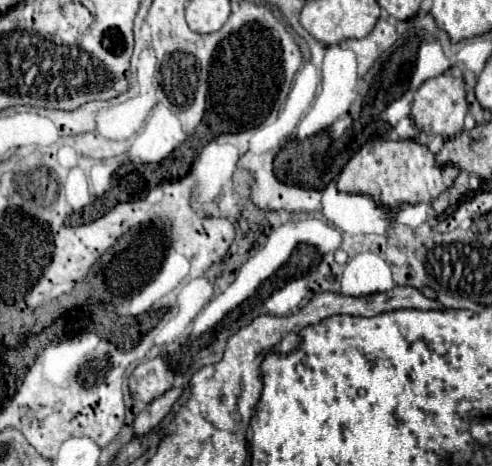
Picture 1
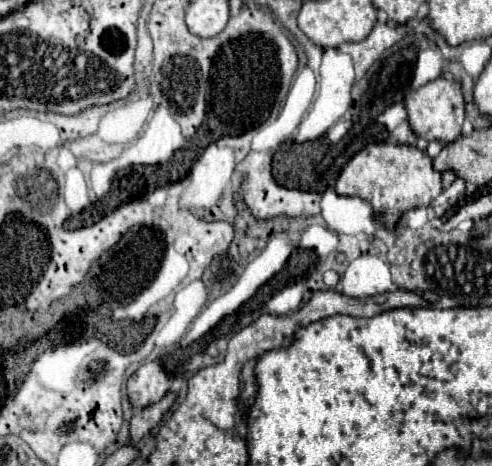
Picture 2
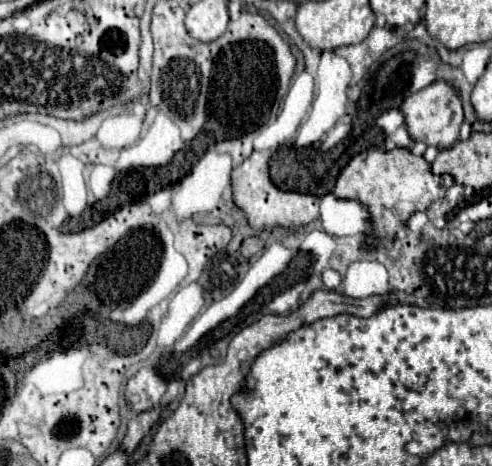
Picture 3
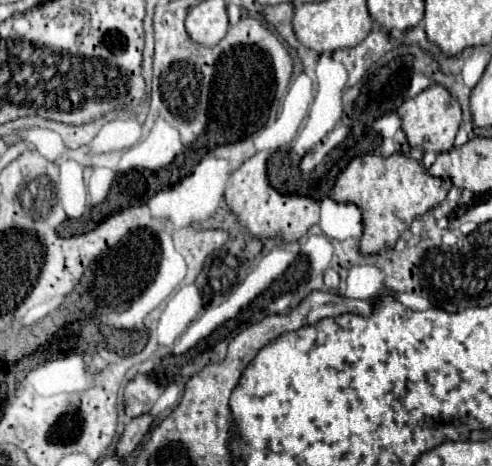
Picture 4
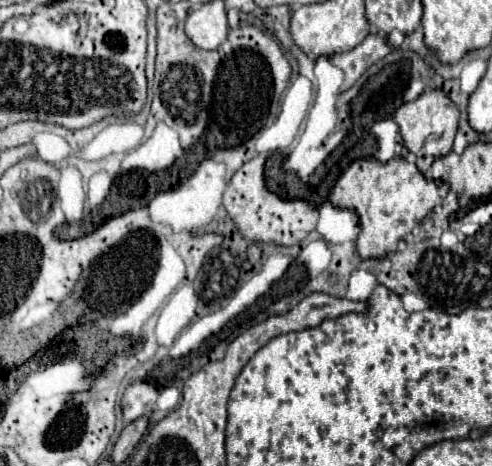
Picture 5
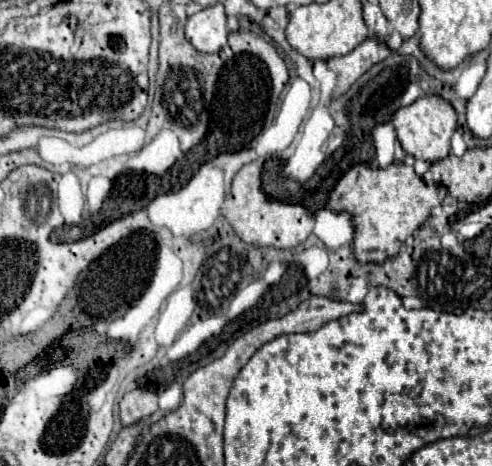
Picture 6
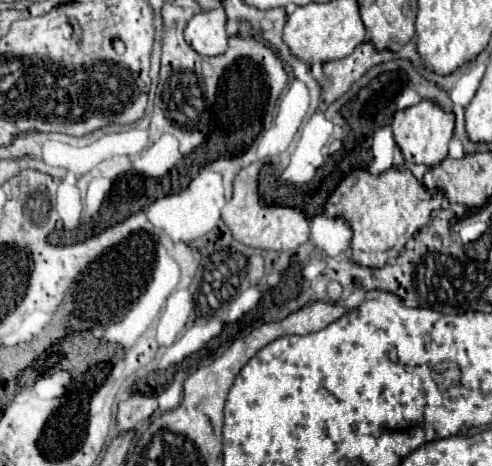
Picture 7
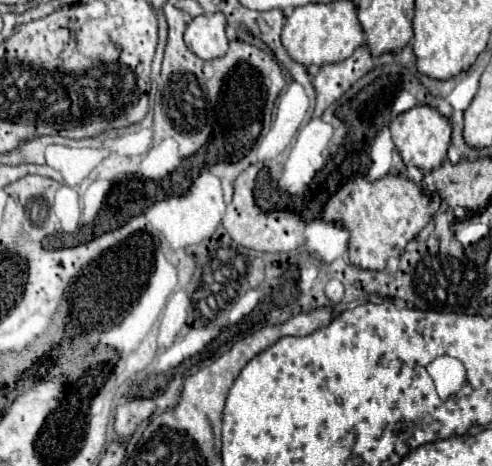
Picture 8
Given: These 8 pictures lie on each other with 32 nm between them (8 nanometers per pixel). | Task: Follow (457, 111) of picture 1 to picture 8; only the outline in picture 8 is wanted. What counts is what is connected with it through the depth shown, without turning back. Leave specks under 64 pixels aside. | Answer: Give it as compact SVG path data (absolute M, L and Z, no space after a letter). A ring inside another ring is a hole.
M416 106L416 108L396 116L390 122L390 132L392 132L392 142L406 166L412 164L412 166L420 168L424 174L442 166L448 144L450 144L450 124L436 110L432 110L428 106Z

